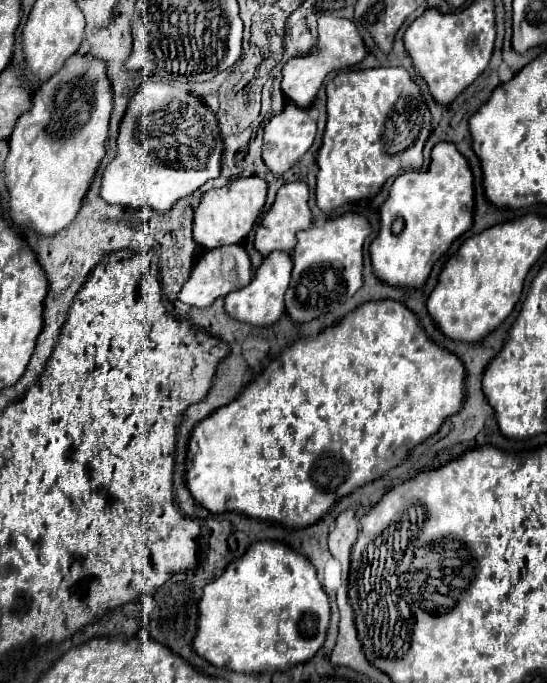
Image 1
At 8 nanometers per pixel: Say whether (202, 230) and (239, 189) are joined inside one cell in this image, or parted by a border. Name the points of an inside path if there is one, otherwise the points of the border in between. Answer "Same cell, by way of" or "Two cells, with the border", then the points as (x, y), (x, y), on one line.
Same cell, by way of (202, 223), (218, 203)

